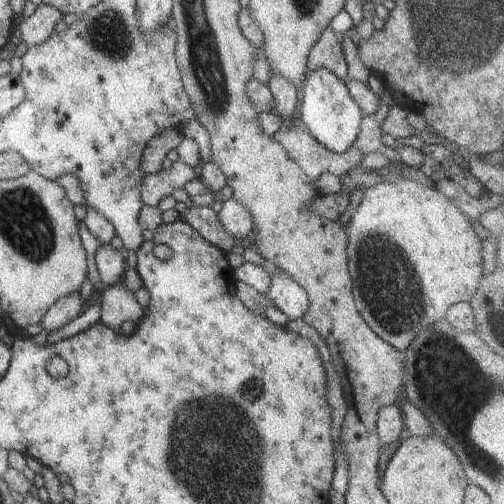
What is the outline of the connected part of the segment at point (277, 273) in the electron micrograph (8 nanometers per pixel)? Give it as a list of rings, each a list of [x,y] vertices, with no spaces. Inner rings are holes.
[[[246,249],[244,260],[246,262],[264,267],[271,276],[271,285],[267,292],[269,306],[276,306],[288,316],[289,320],[297,320],[306,314],[308,310],[308,295],[302,286],[298,286],[290,274],[282,272],[280,268],[272,266],[268,260],[258,256],[256,251]]]

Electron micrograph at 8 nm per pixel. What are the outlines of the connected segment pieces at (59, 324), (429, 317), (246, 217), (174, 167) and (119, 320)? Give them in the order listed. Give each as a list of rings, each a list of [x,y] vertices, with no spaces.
[[[72,292],[66,298],[60,298],[44,315],[39,323],[47,335],[62,329],[82,312],[82,298],[79,292]]]
[[[400,176],[380,182],[364,190],[362,201],[347,228],[347,268],[352,280],[354,304],[364,322],[400,352],[410,348],[412,340],[422,330],[444,320],[451,312],[451,306],[470,303],[484,277],[480,238],[466,214],[462,214],[452,200],[434,186],[437,184],[423,186]]]
[[[232,199],[225,201],[218,212],[218,218],[220,224],[228,230],[228,234],[238,240],[246,240],[254,233],[250,210],[240,202],[234,202]]]
[[[176,161],[167,163],[164,169],[156,174],[145,174],[140,186],[140,198],[143,204],[157,207],[162,198],[170,196],[177,188],[198,178],[197,170]]]
[[[124,281],[110,286],[110,288],[104,287],[101,295],[100,322],[117,333],[120,333],[124,322],[132,322],[132,324],[140,326],[145,313],[138,304],[135,294],[128,290]]]

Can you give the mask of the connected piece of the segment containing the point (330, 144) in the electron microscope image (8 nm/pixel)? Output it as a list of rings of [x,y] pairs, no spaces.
[[[318,68],[305,80],[302,96],[300,120],[304,122],[306,130],[330,152],[336,154],[348,152],[360,132],[364,114],[354,102],[354,98],[350,96],[346,83],[338,80],[330,70]]]

